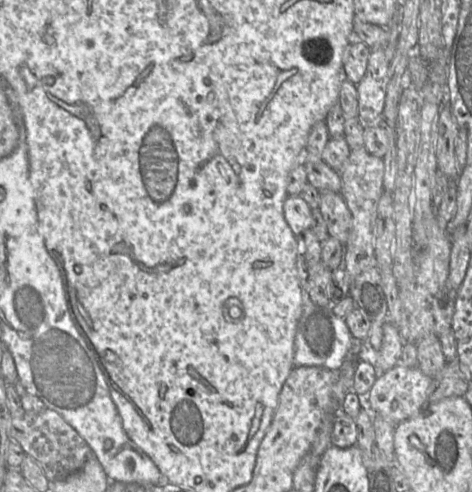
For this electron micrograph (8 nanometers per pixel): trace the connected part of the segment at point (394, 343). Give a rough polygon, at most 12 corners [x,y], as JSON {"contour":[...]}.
{"contour":[[391,322],[375,361],[376,379],[398,365],[406,341]]}

